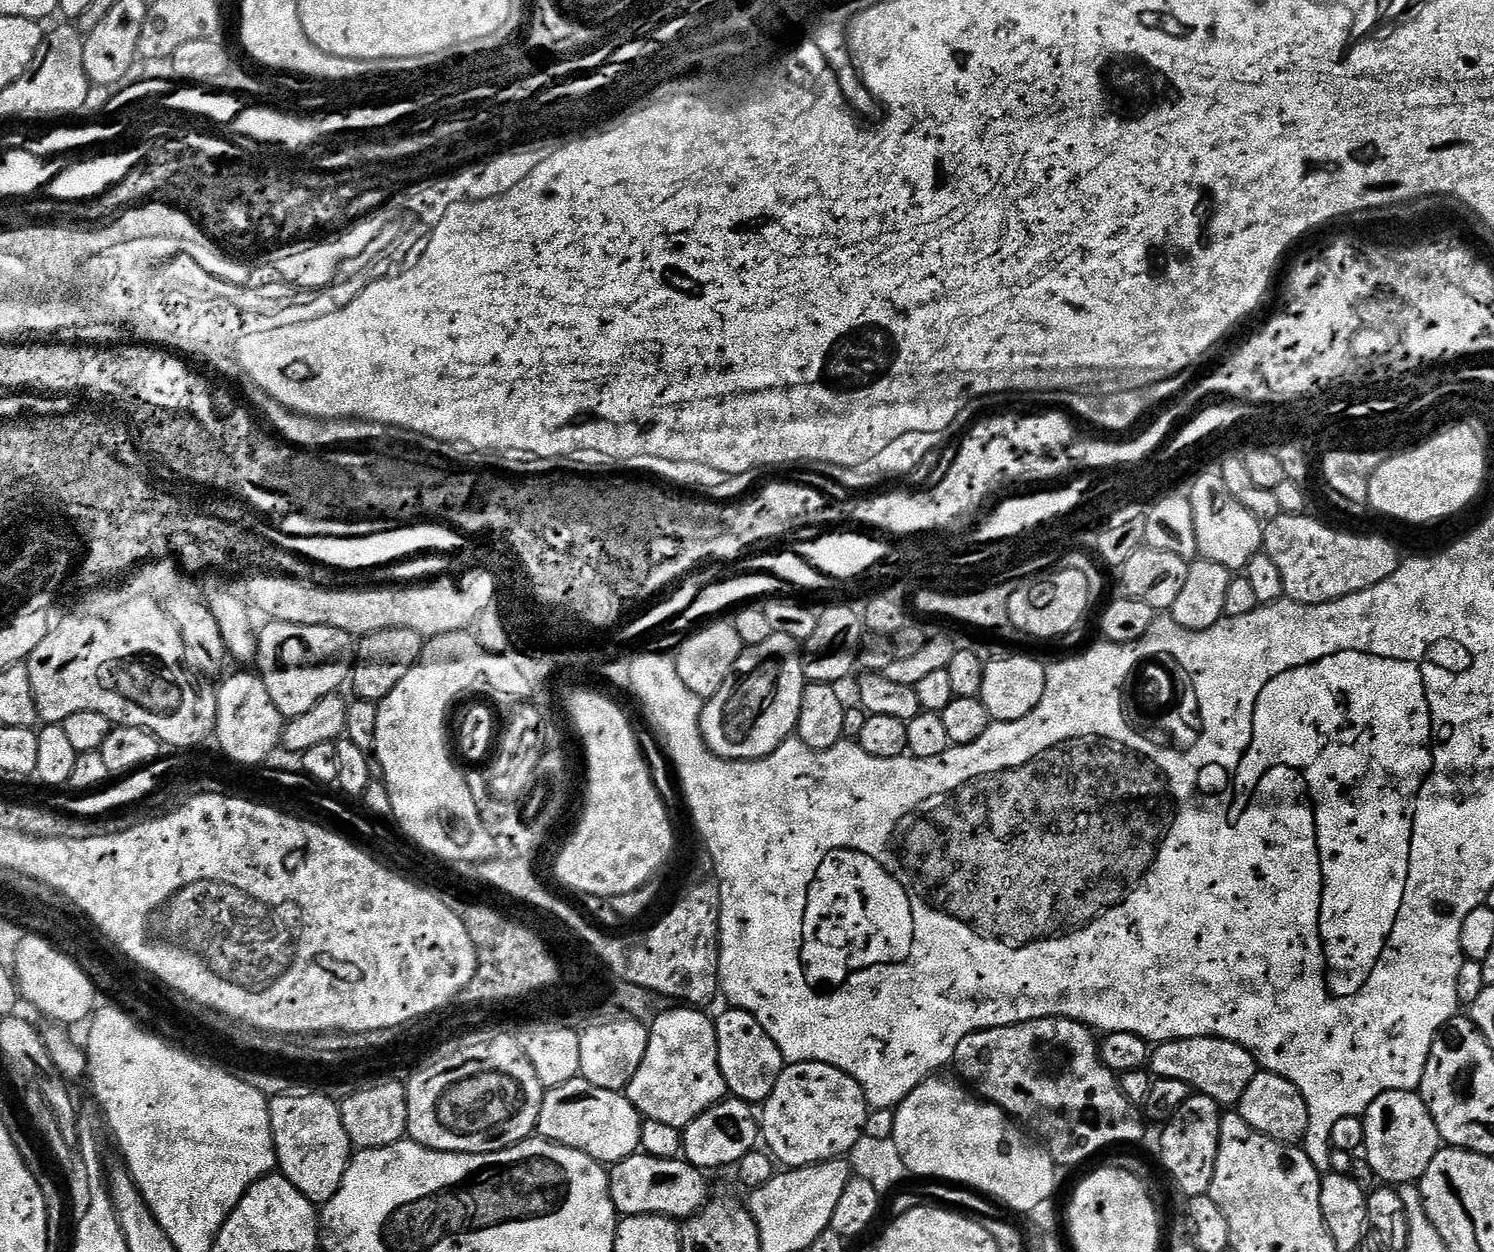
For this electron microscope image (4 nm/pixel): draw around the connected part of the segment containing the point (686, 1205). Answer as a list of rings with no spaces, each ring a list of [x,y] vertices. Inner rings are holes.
[[[637,1154],[611,1165],[608,1177],[610,1198],[621,1217],[670,1216],[677,1222],[683,1222],[689,1216],[697,1215],[709,1203],[708,1184],[704,1176],[701,1169],[695,1168],[683,1158],[667,1160]]]

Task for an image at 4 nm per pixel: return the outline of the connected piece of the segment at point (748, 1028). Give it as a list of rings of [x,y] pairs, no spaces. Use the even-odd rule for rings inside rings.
[[[729,1007],[727,1011],[715,1017],[722,1078],[735,1099],[744,1100],[753,1106],[763,1105],[770,1098],[778,1078],[785,1070],[786,1062],[782,1058],[782,1050],[774,1046],[774,1038],[770,1038],[770,1034],[762,1030],[754,1014],[734,1007]]]

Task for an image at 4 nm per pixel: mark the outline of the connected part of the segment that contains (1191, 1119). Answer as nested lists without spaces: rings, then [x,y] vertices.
[[[1199,1094],[1189,1095],[1186,1102],[1178,1109],[1178,1114],[1170,1118],[1168,1123],[1159,1129],[1160,1132],[1160,1164],[1168,1171],[1170,1179],[1176,1183],[1178,1191],[1184,1198],[1206,1196],[1214,1182],[1214,1166],[1218,1166],[1218,1142],[1220,1141],[1220,1117],[1222,1106],[1214,1102],[1214,1098]]]

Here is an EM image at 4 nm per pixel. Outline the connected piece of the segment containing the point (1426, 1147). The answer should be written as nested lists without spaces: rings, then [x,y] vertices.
[[[1394,1090],[1382,1094],[1364,1113],[1363,1155],[1368,1160],[1377,1181],[1388,1186],[1416,1184],[1426,1174],[1426,1166],[1434,1162],[1442,1141],[1438,1126],[1420,1096],[1419,1091]]]

